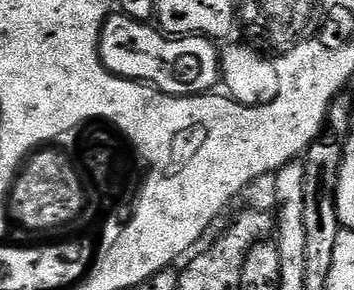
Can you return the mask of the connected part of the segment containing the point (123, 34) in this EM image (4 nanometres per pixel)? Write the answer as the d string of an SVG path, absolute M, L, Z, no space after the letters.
M115 16L101 31L98 42L99 59L108 71L126 76L142 76L159 83L164 94L191 92L207 87L215 78L214 51L205 37L194 36L191 43L163 43L157 35L147 31L145 22L138 18Z

